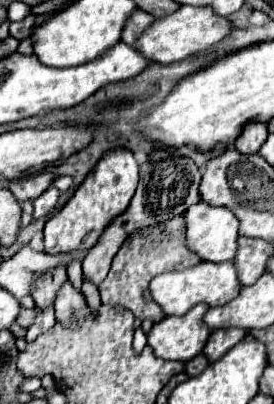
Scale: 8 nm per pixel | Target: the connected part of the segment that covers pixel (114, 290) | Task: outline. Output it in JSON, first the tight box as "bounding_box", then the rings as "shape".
{"bounding_box":[100,216,200,322],"shape":[[[174,216],[172,220],[168,220],[168,222],[160,224],[160,226],[142,228],[142,230],[134,232],[124,242],[124,246],[118,250],[118,254],[114,256],[112,268],[110,268],[108,276],[104,278],[104,282],[100,284],[102,304],[124,306],[124,308],[132,310],[134,316],[140,318],[140,320],[150,318],[152,322],[160,322],[164,318],[160,306],[156,302],[144,304],[142,290],[148,288],[150,280],[156,274],[170,272],[170,270],[184,270],[184,268],[190,268],[194,264],[200,264],[200,258],[186,248],[184,232],[186,232],[186,228],[184,228],[184,216]]]}

